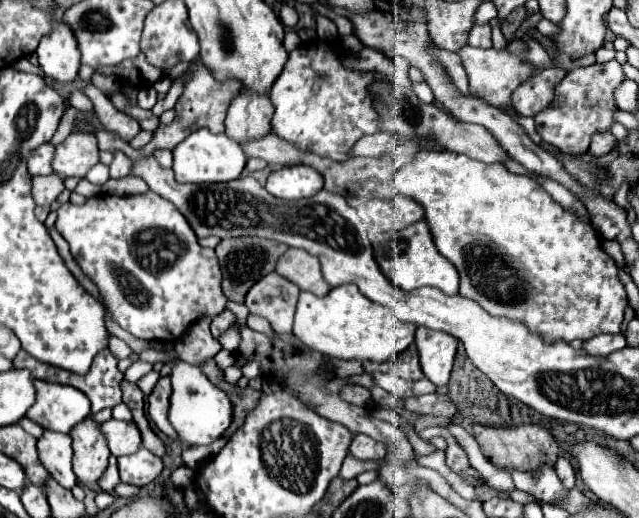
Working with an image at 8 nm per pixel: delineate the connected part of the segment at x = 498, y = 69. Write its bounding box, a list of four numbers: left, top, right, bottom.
[457,39,535,113]

